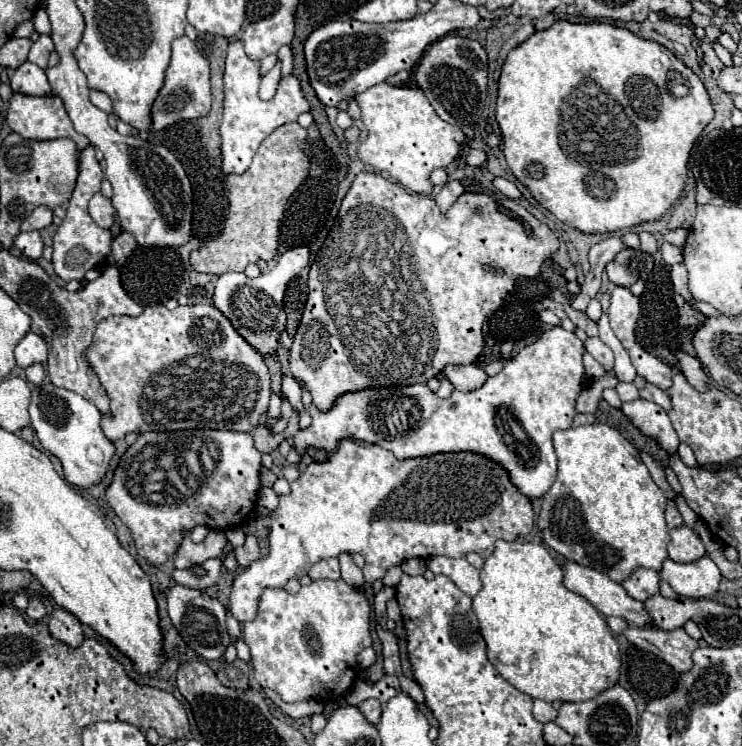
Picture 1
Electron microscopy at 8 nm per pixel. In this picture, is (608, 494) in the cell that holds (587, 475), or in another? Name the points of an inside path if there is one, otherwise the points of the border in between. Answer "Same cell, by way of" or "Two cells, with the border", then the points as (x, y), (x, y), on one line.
Same cell, by way of (603, 482)

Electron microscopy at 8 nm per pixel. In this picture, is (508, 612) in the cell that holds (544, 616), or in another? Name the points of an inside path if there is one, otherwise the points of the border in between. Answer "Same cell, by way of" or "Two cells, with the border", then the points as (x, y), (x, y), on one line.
Same cell, by way of (526, 615)

